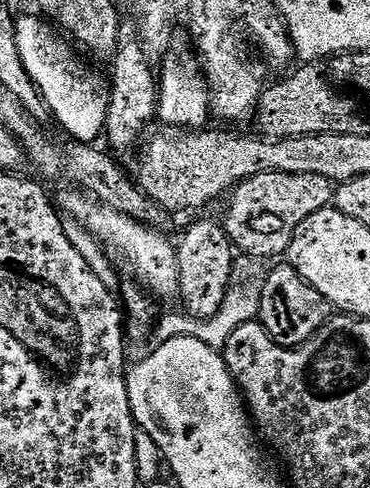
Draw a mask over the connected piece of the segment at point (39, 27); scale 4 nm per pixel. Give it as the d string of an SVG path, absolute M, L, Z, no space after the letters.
M38 16L17 17L16 46L20 50L20 62L24 62L24 70L28 70L32 82L38 87L38 93L41 94L49 115L58 119L58 124L62 127L59 129L74 140L93 145L97 136L103 135L106 115L110 109L107 81L103 77L101 80L70 49L71 41L63 38L49 19Z

